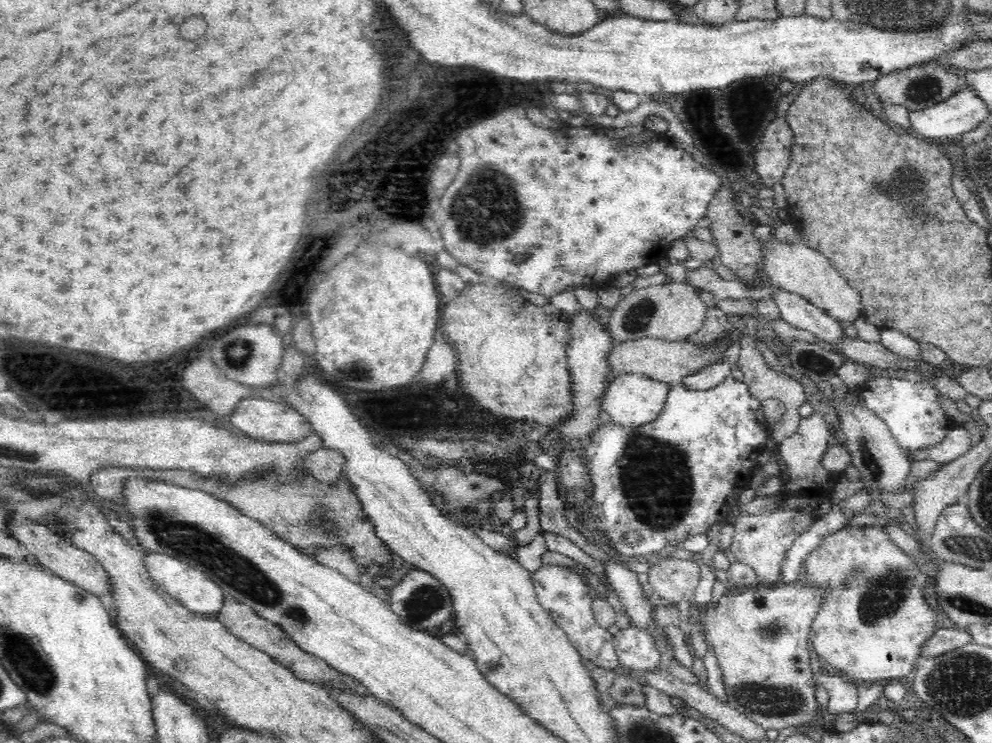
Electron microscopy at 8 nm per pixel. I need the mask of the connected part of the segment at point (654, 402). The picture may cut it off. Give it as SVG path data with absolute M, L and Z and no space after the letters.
M623 374L615 377L605 390L602 402L602 411L606 412L612 423L624 427L639 427L652 422L662 412L666 404L667 394L671 386L664 382L658 382L650 377L640 375Z

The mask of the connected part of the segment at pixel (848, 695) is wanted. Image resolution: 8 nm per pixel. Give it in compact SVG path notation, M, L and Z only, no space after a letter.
M824 666L823 669L826 672L817 676L817 680L826 688L828 695L830 695L830 702L828 702L830 717L835 720L836 714L842 714L842 712L854 713L858 700L860 700L856 687L844 682L830 668Z

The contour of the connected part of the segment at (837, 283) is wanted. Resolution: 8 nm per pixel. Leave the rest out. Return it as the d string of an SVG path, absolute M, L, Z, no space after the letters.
M771 237L765 242L761 270L765 278L771 280L778 288L799 294L843 325L852 324L863 316L862 297L858 290L850 286L847 278L844 278L831 260L819 250L800 242L782 243Z

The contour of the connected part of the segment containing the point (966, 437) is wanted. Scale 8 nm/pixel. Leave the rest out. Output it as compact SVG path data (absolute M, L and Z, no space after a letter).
M956 425L947 432L946 438L936 446L914 451L909 454L911 461L915 460L936 460L941 465L956 460L959 456L966 454L974 444L972 444L972 434L961 425Z

